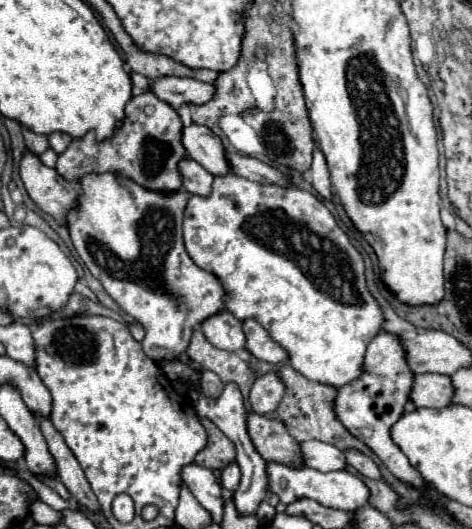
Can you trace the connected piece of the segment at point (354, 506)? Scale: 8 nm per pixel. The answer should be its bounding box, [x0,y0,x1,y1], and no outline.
[267,462,369,512]

